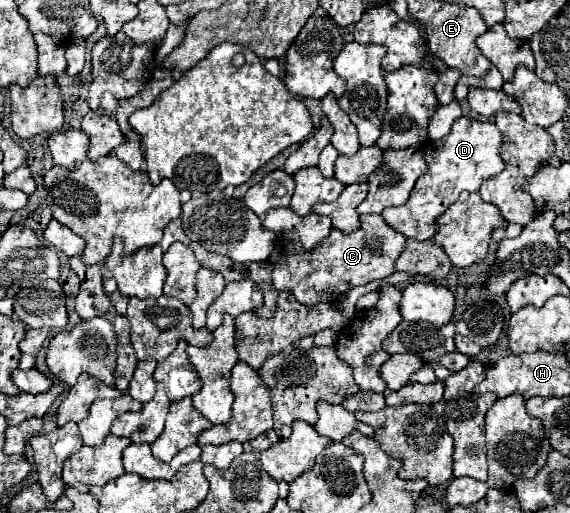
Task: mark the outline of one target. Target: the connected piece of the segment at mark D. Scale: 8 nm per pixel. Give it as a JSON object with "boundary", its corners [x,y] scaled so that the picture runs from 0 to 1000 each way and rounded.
{"boundary":[[[805,228],[781,271],[746,290],[746,314],[753,329],[742,345],[732,349],[725,376],[718,380],[718,392],[711,392],[711,400],[675,407],[672,427],[711,462],[725,462],[735,470],[756,466],[767,450],[763,439],[767,423],[781,415],[781,407],[795,392],[802,392],[809,372],[837,372],[847,349],[882,333],[875,283],[879,283],[879,259],[868,248],[868,240]]]}

